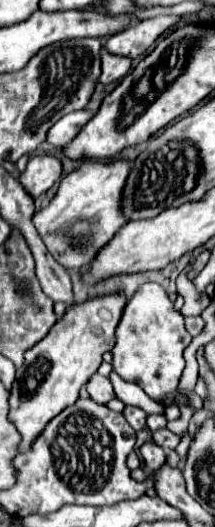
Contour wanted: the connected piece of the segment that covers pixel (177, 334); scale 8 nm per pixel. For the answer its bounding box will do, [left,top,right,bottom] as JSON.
[112,284,192,402]

